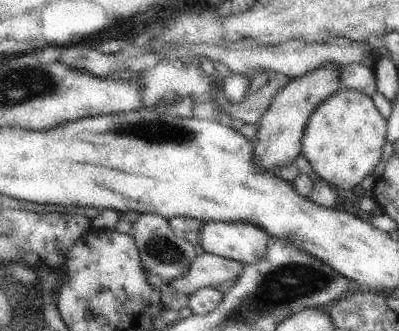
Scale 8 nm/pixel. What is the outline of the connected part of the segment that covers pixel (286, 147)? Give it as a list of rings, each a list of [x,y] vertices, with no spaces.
[[[327,62],[311,72],[293,78],[275,97],[261,117],[258,124],[257,143],[253,147],[253,160],[261,170],[267,172],[273,169],[275,173],[283,166],[289,166],[295,162],[301,152],[301,140],[303,140],[310,114],[340,89],[339,66],[341,66],[340,63]]]

